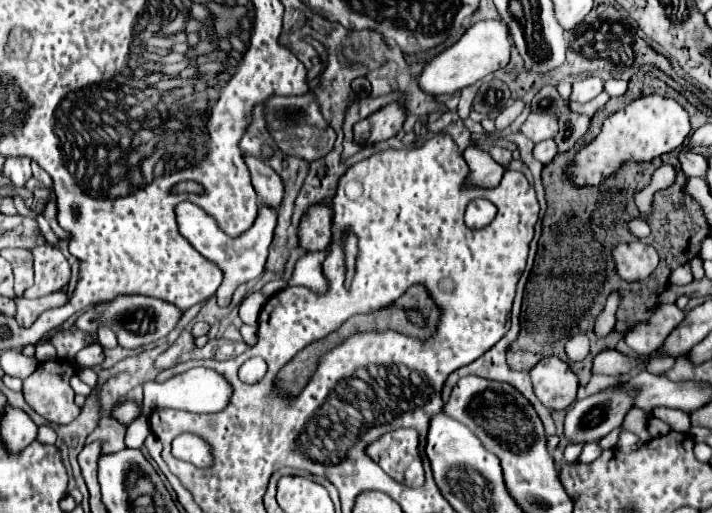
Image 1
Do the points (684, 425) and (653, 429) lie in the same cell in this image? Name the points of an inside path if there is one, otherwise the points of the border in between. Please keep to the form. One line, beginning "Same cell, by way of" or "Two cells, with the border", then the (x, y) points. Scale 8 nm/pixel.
Two cells, with the border (651, 414), (654, 414), (654, 417), (658, 417), (658, 419), (661, 419), (662, 421), (664, 421), (664, 423), (670, 425), (671, 430)

